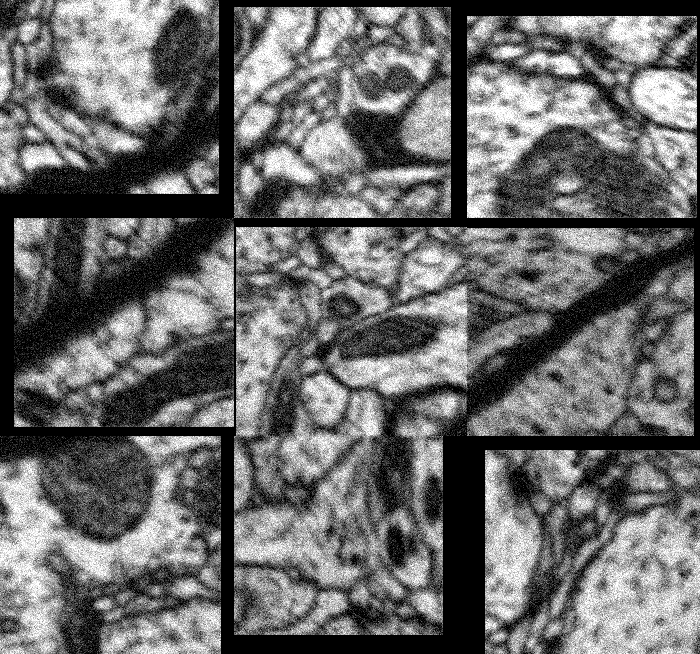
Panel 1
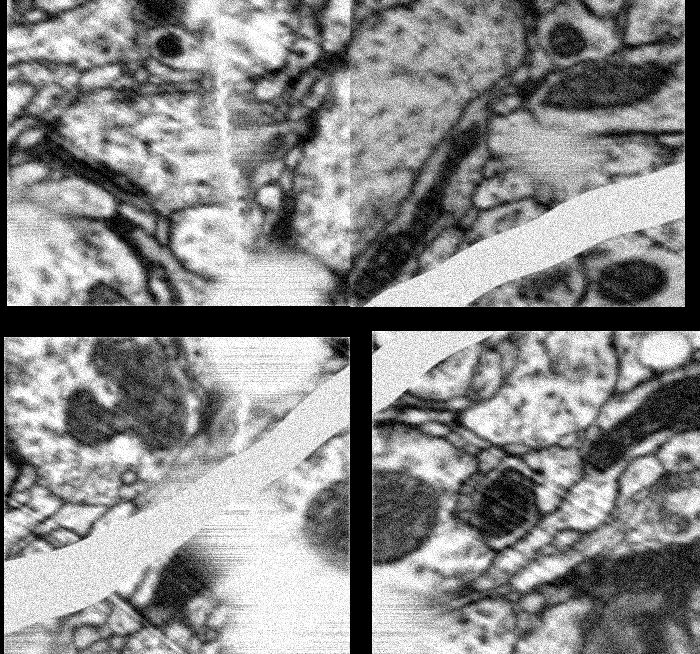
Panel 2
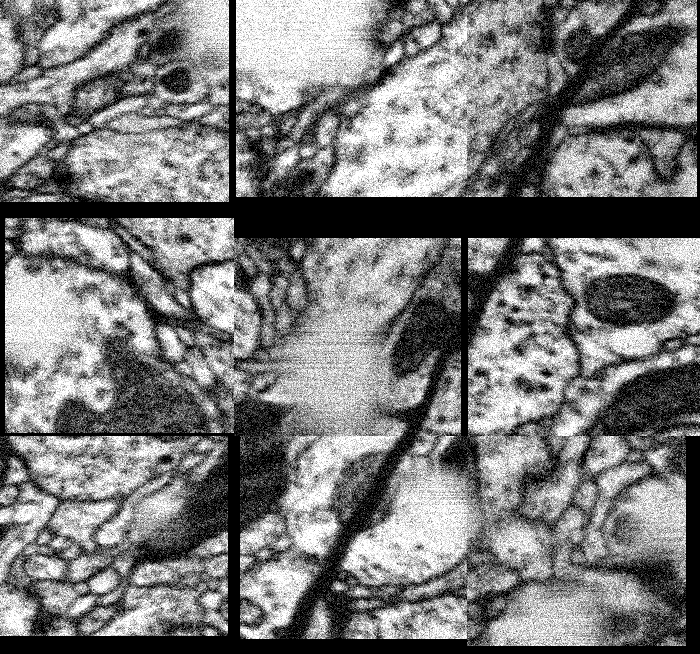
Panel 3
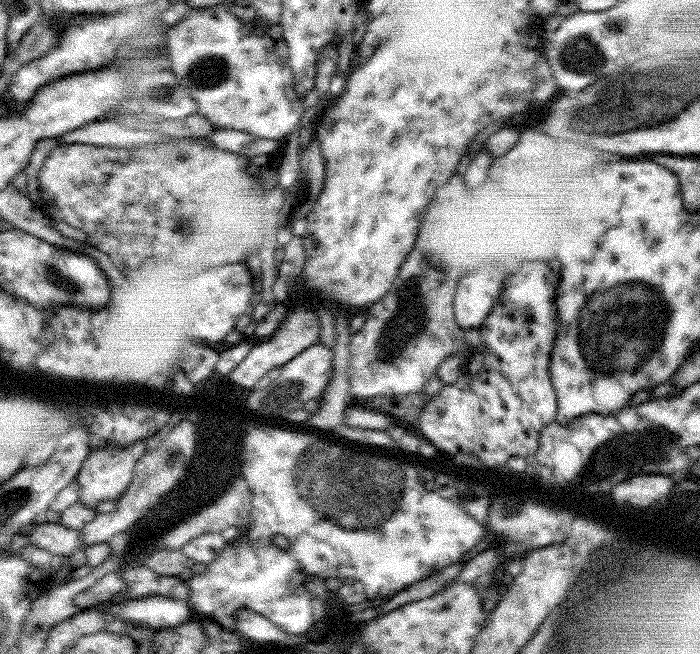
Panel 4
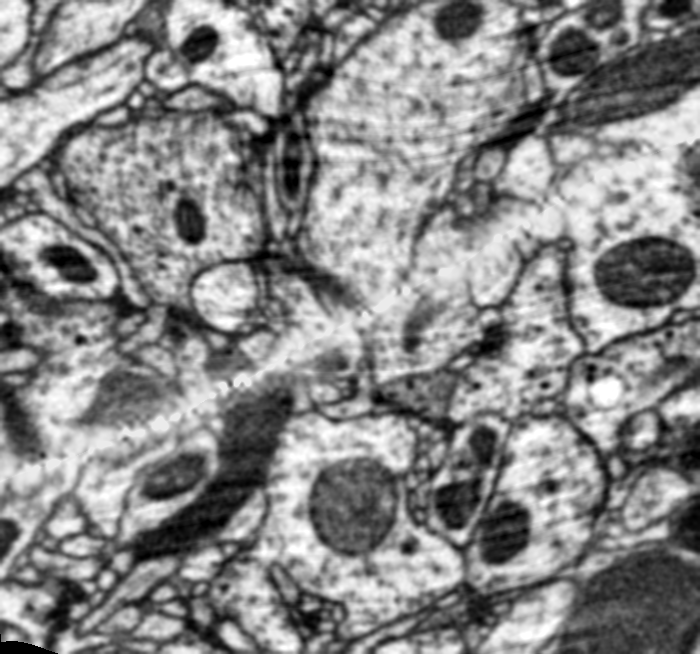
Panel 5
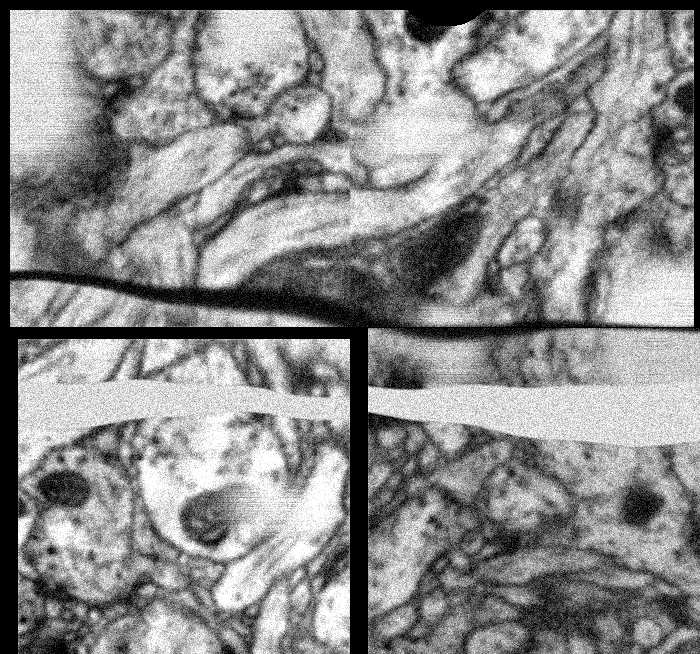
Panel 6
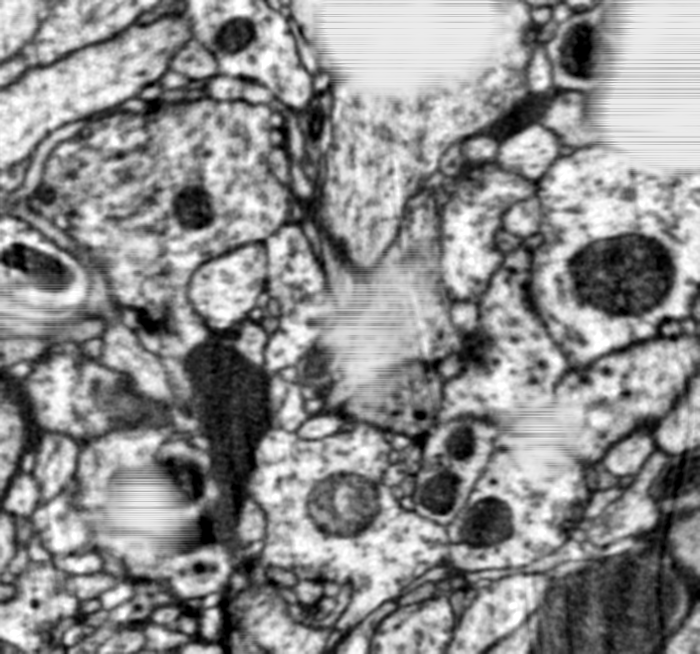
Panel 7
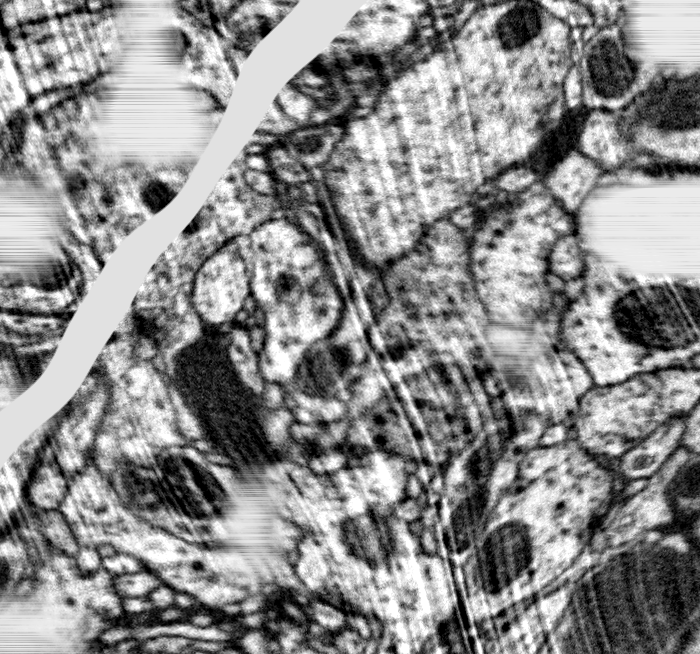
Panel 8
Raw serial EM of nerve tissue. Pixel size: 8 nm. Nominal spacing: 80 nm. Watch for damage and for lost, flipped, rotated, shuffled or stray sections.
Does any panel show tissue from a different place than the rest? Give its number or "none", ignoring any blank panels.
6

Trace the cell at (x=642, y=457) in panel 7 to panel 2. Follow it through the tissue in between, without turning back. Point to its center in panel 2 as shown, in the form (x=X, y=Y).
(x=646, y=471)

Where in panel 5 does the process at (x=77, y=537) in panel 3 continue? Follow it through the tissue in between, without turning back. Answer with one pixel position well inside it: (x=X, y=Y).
(x=102, y=491)

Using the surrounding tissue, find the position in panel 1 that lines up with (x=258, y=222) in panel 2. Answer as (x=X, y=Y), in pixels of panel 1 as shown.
(x=26, y=63)

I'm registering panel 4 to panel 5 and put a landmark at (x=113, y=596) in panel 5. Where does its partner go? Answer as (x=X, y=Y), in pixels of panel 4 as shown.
(x=107, y=569)

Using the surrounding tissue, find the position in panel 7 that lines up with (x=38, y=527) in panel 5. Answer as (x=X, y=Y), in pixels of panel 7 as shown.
(x=27, y=544)

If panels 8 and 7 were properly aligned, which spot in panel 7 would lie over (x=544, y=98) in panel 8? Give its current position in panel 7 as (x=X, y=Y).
(x=502, y=75)

